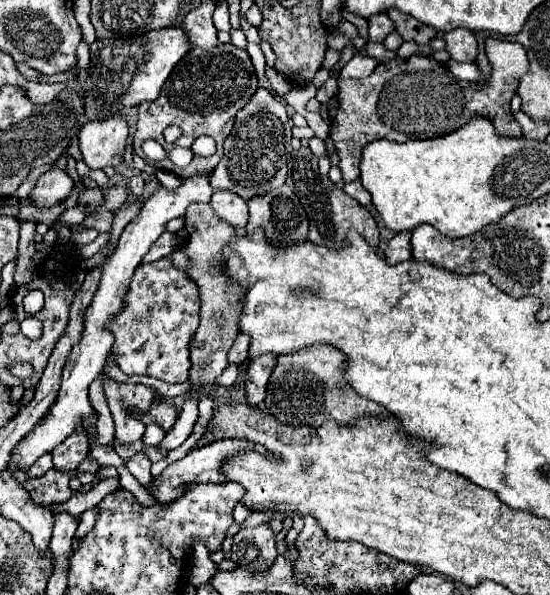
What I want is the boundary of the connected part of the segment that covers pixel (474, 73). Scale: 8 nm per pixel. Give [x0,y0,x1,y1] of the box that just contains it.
[446,59,480,81]

